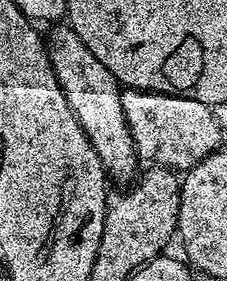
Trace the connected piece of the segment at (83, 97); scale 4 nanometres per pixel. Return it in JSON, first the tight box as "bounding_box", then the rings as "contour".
{"bounding_box":[45,24,141,184],"contour":[[[59,24],[52,30],[55,31],[51,35],[48,33],[45,38],[47,55],[57,76],[57,84],[61,84],[65,100],[69,100],[69,108],[73,108],[85,136],[89,136],[89,144],[93,144],[108,179],[115,181],[116,178],[123,182],[119,184],[130,183],[140,169],[141,159],[121,108],[121,83],[113,76],[113,72],[109,72],[109,68],[105,68],[105,64],[101,64],[101,60],[97,60],[97,56],[93,56],[93,52],[89,52],[72,26]]]}

